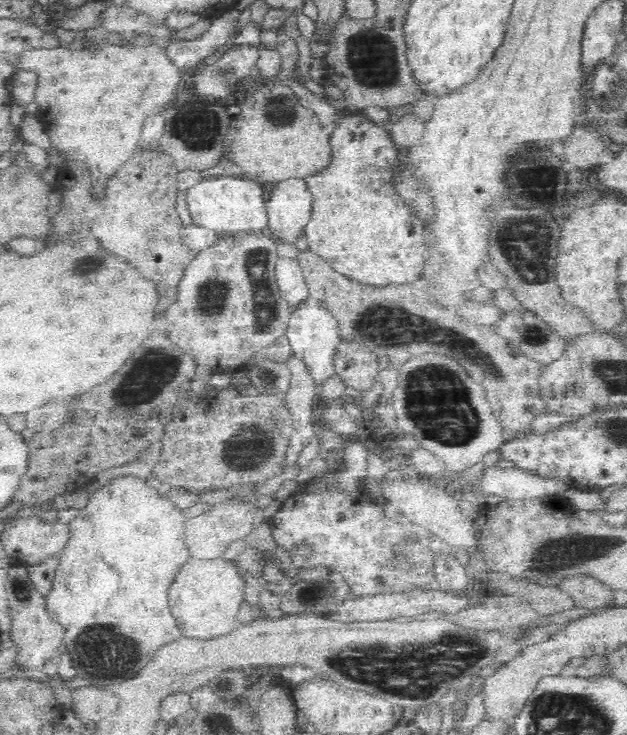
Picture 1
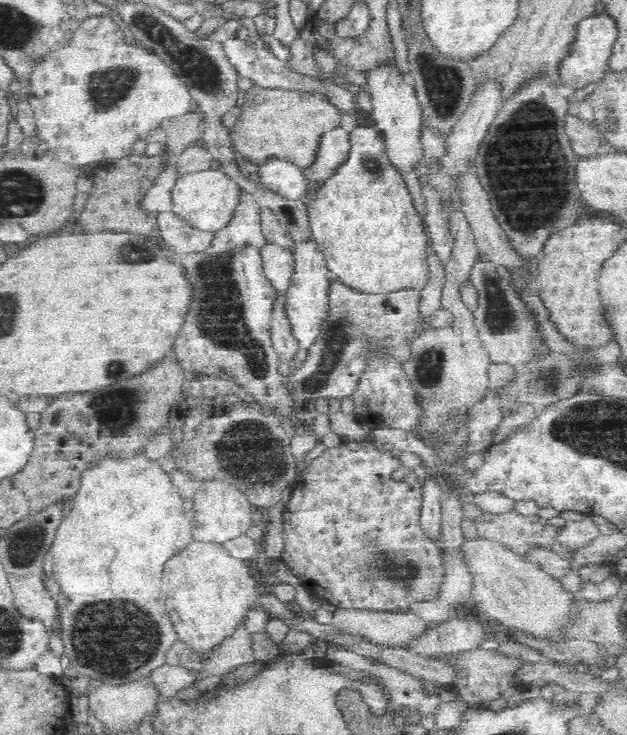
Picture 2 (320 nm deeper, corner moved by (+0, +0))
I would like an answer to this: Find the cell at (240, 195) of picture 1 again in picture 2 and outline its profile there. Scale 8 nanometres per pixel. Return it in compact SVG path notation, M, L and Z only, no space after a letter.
M211 168L200 172L190 172L190 174L180 176L180 180L176 182L172 190L172 202L174 203L172 212L193 227L216 233L228 226L228 223L234 218L242 192L240 183L232 180L221 169Z

